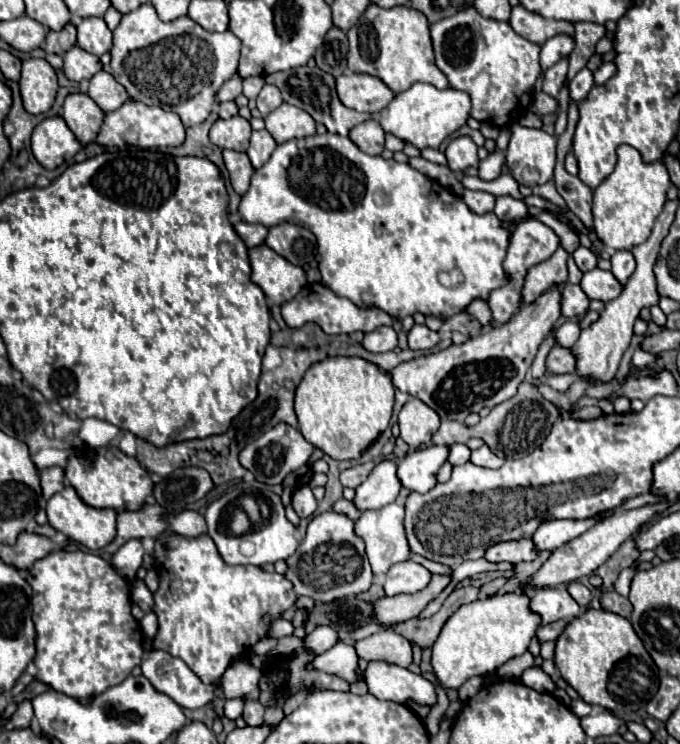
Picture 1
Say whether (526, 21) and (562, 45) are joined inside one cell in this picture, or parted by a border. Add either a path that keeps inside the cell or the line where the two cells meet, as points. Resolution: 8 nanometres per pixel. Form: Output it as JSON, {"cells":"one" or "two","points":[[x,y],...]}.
{"cells":"two","points":[[540,45],[543,45],[546,41],[549,41],[549,38],[557,36],[557,34],[568,34],[569,36],[573,36]]}

